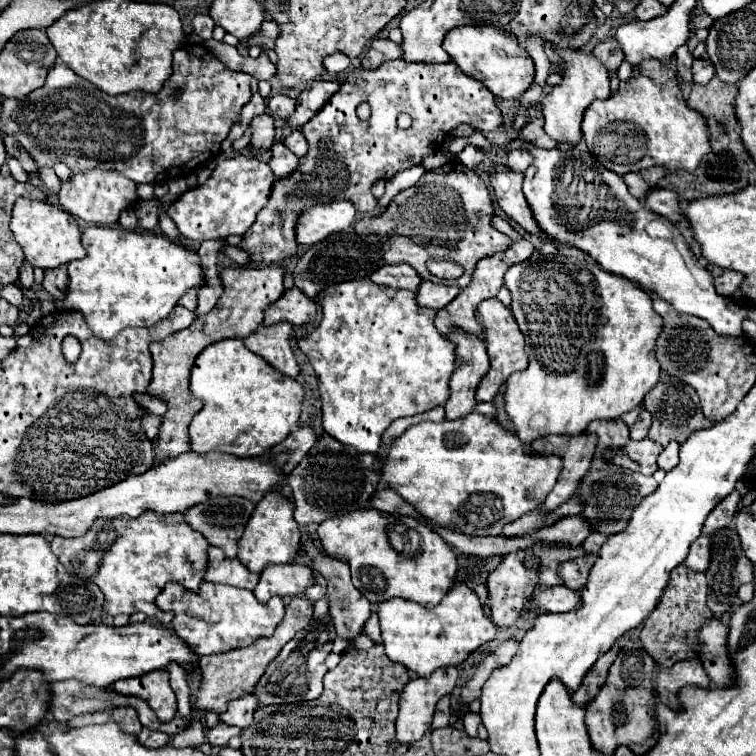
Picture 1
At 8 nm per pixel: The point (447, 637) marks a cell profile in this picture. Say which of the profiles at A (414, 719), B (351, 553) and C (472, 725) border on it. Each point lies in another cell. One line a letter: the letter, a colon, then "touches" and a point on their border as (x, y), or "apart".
A: touches (435, 670)
B: touches (415, 601)
C: apart

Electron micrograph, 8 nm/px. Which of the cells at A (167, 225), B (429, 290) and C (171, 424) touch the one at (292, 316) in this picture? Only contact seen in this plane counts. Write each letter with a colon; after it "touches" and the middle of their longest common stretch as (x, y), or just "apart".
A: apart
B: apart
C: touches (269, 305)

